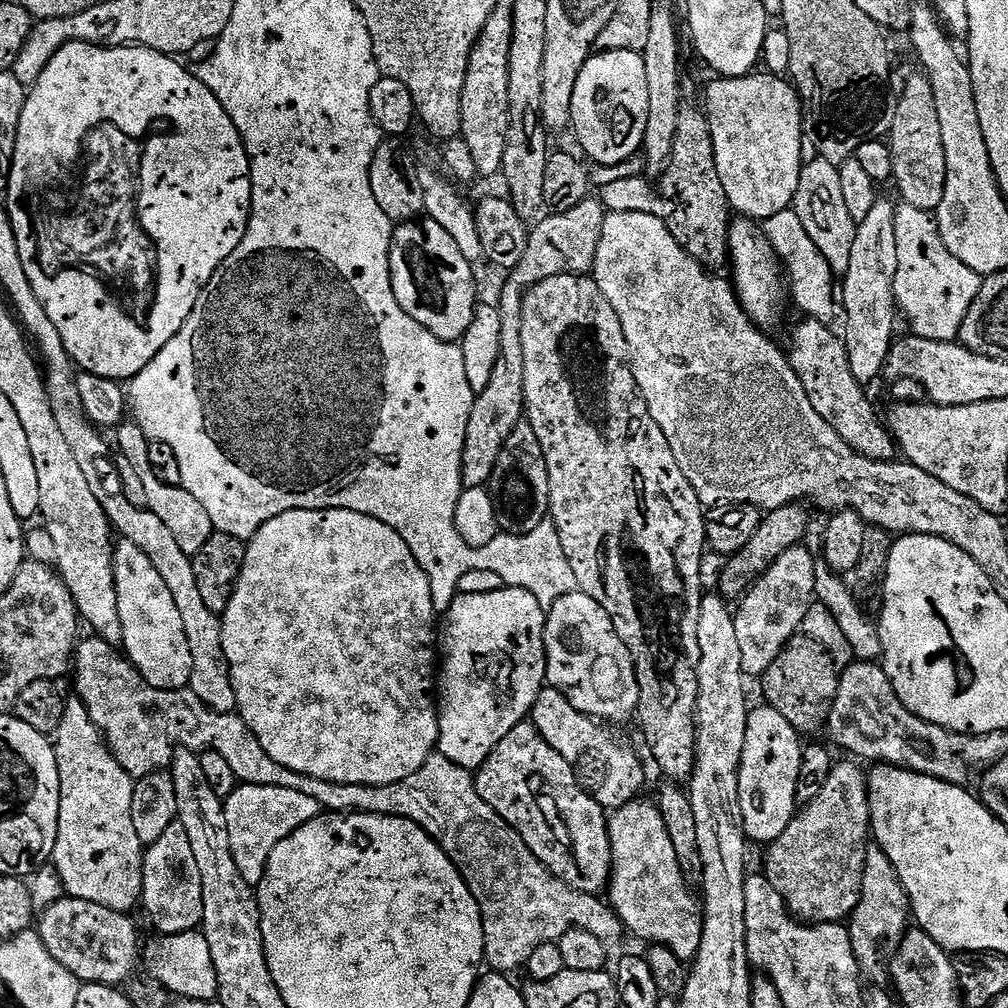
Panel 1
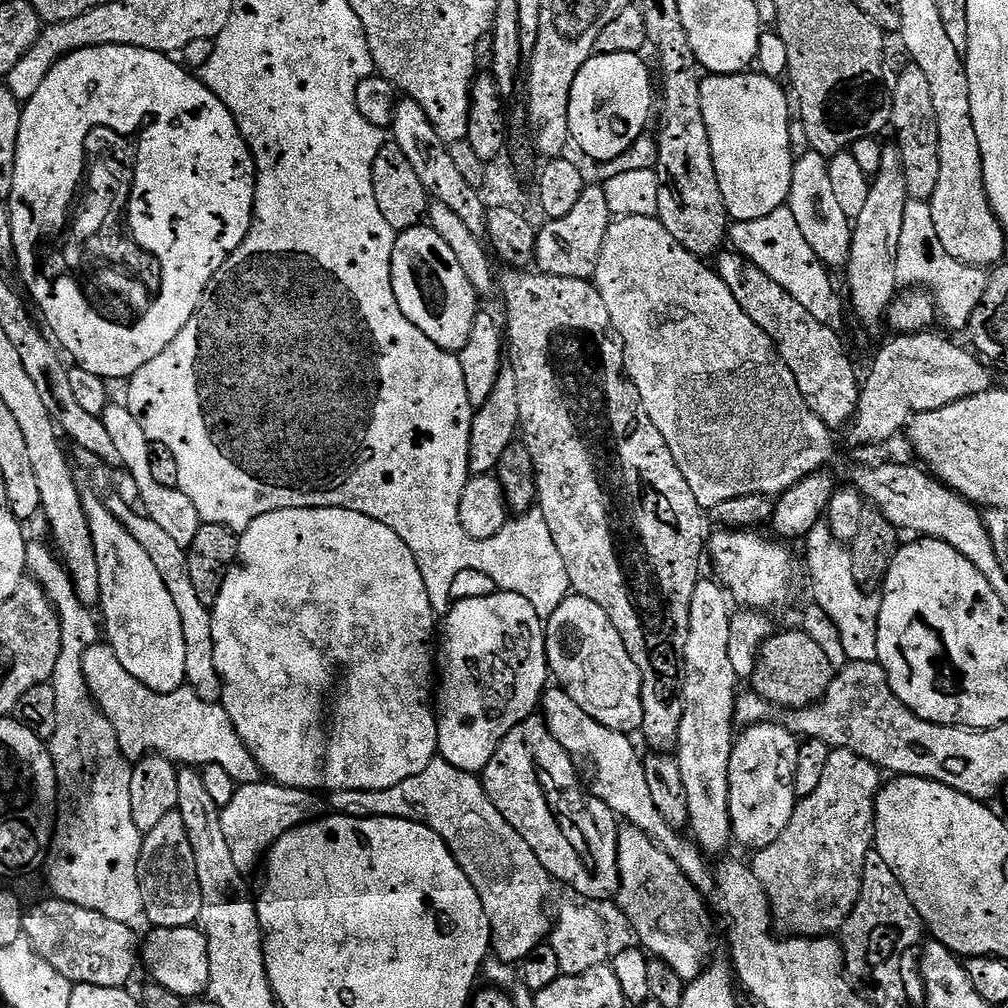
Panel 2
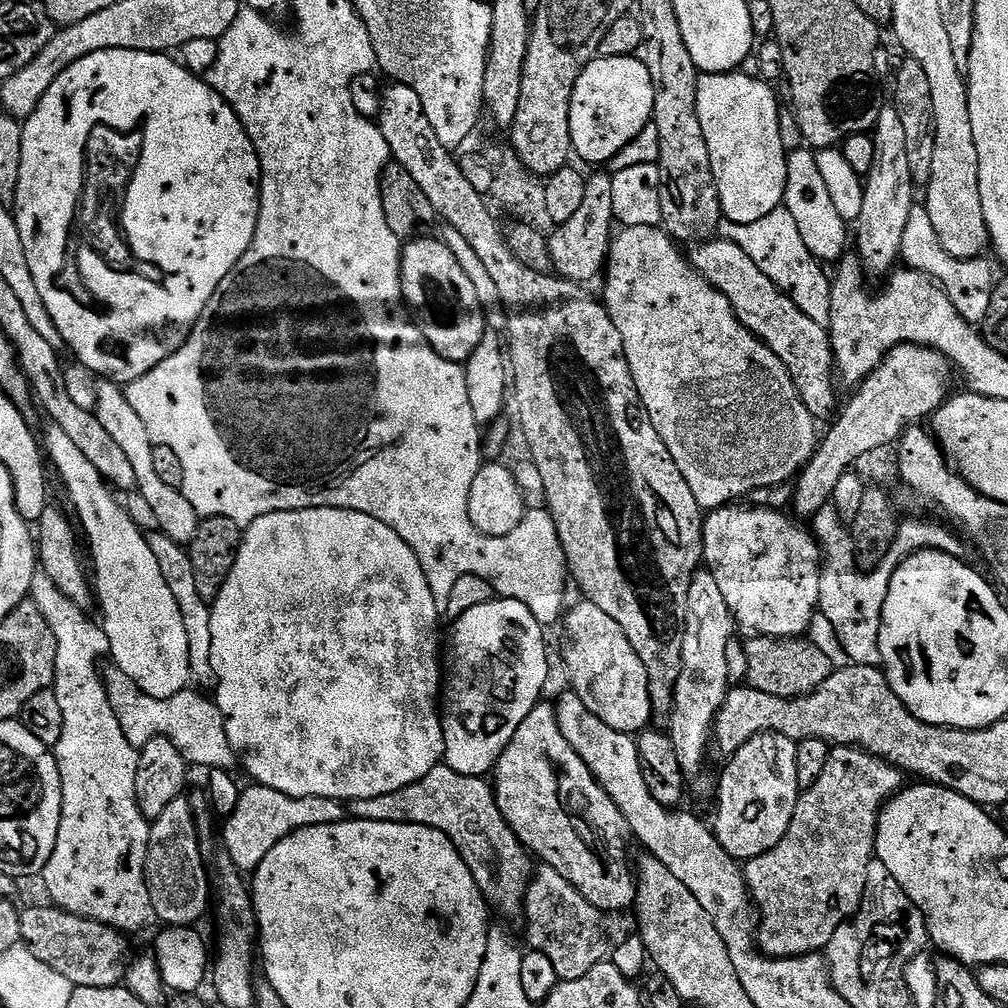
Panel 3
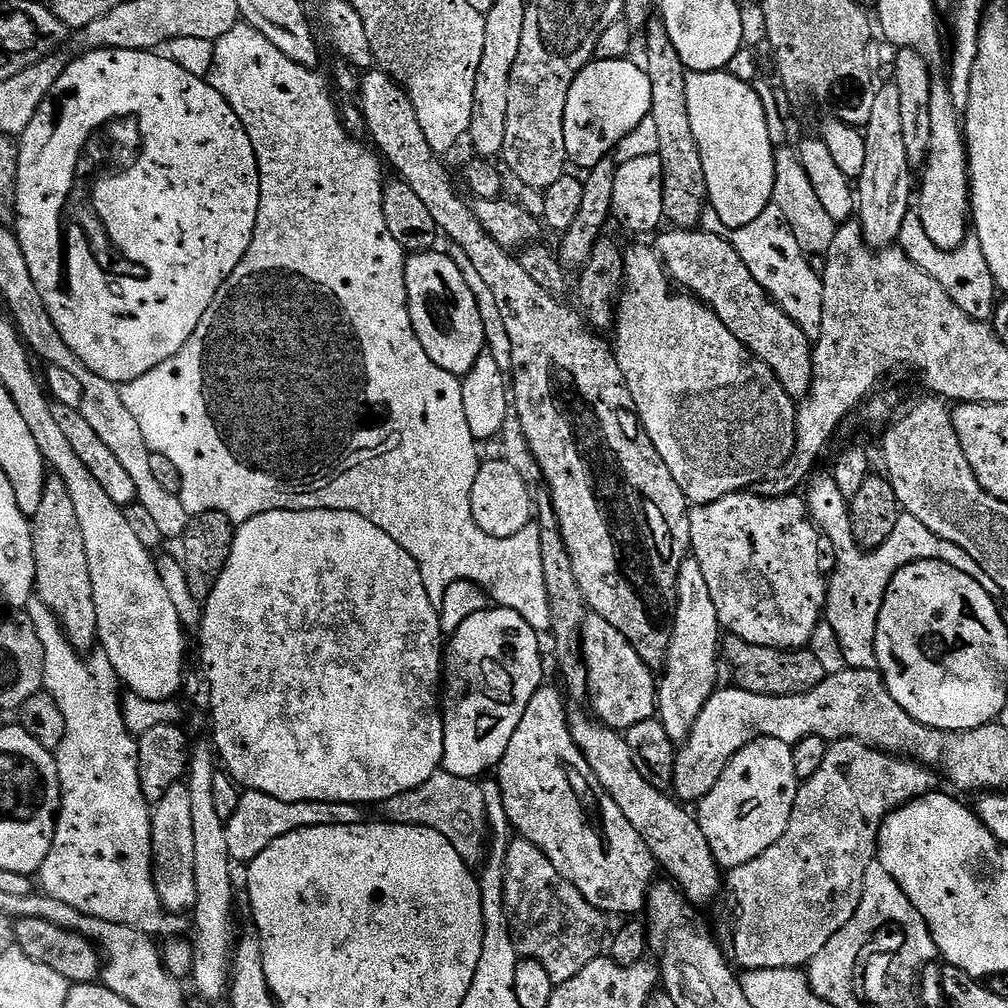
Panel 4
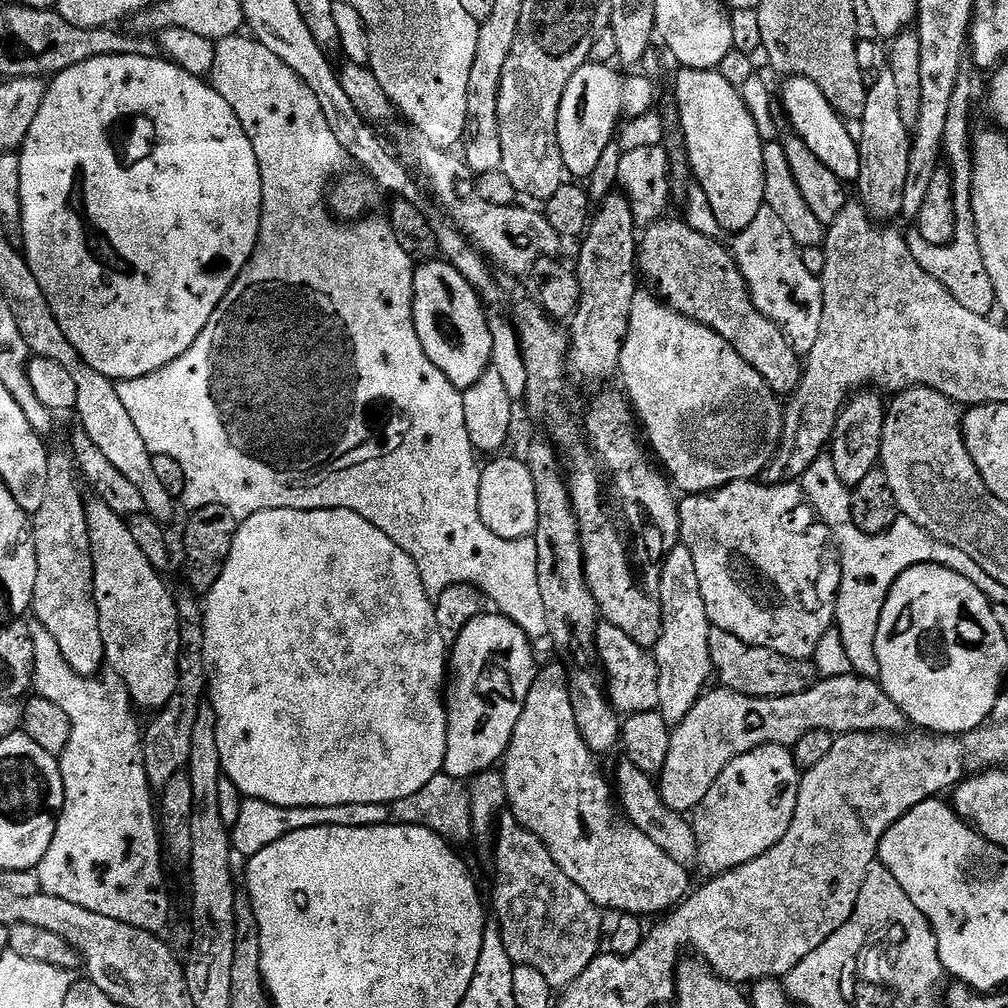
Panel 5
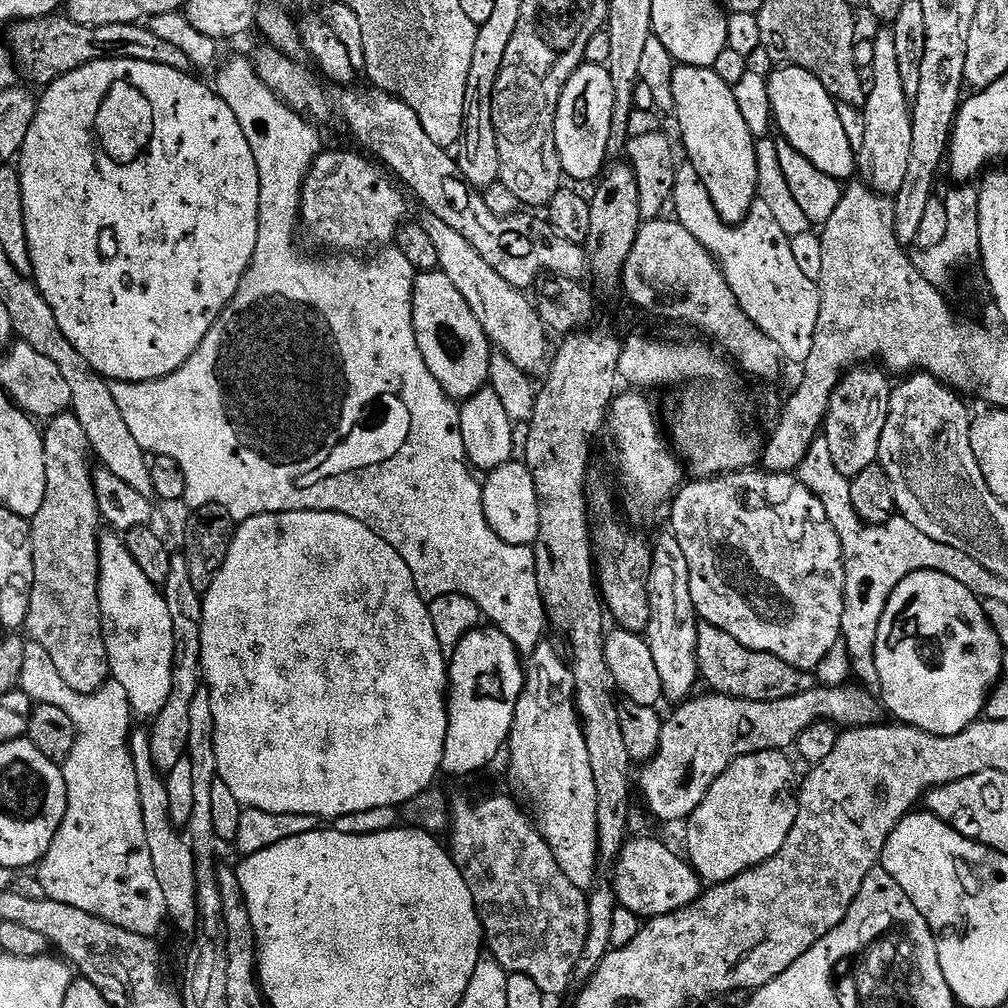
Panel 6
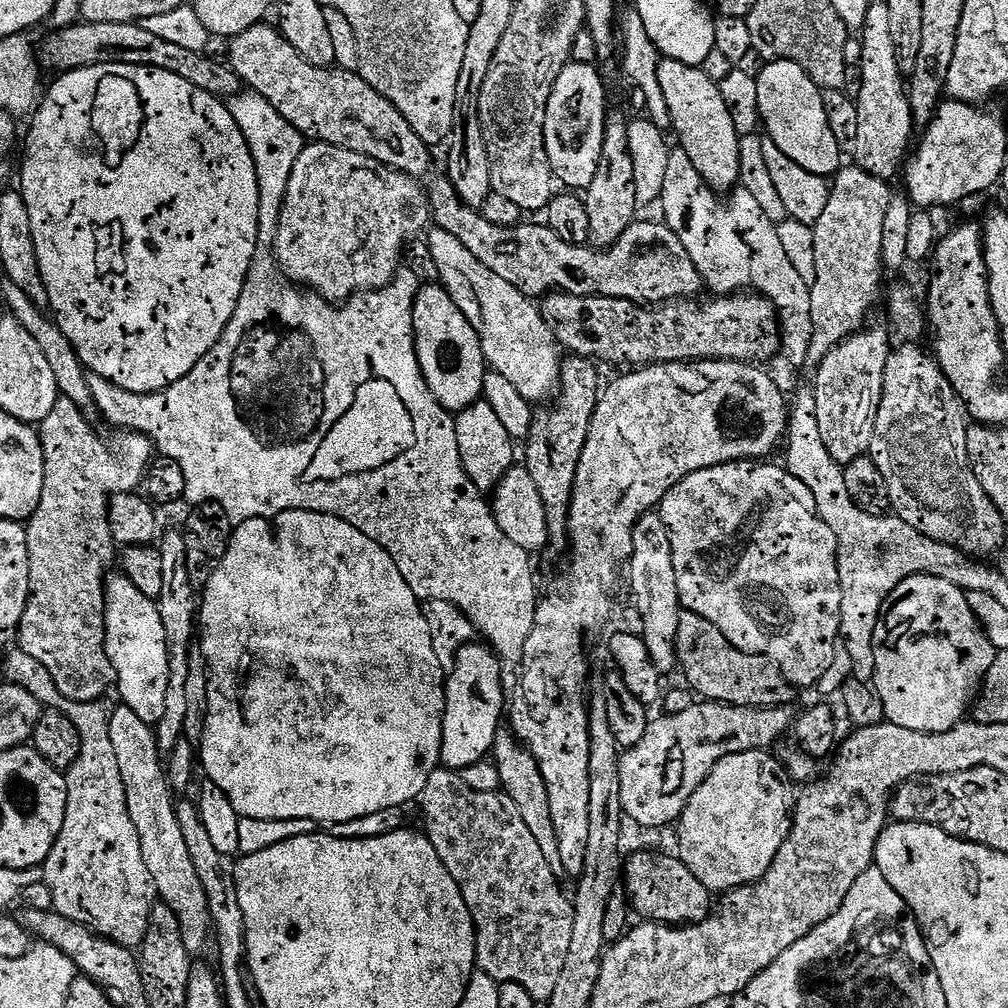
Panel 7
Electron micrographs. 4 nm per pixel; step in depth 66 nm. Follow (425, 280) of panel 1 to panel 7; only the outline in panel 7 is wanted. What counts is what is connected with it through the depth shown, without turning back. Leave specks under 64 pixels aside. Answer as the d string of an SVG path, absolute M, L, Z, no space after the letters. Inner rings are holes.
M439 282L425 283L419 294L416 295L414 330L416 331L416 353L420 369L438 403L447 412L458 414L481 399L484 394L484 376L490 370L484 362L482 342L478 338L474 326L470 326L466 314L462 314L462 310L458 308L458 302L454 302L454 298L450 298L450 294Z

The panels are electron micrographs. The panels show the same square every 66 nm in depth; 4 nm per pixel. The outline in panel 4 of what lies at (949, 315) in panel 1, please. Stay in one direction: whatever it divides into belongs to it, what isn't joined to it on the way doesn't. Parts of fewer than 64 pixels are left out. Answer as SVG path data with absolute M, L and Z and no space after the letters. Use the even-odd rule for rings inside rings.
M909 210L906 222L902 222L898 246L908 255L910 262L926 270L926 274L930 274L930 278L934 278L934 282L938 282L938 286L942 286L942 290L946 290L946 294L950 294L959 308L970 314L970 318L991 321L998 303L998 289L994 274L990 274L986 254L982 254L982 246L975 234L969 234L964 239L964 244L954 250L938 250L922 226L919 211Z

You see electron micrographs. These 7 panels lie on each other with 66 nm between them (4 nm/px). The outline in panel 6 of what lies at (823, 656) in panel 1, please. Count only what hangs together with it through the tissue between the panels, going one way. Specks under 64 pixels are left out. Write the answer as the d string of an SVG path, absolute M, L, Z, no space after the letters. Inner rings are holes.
M710 622L701 623L696 630L696 671L699 679L712 687L709 689L713 693L754 702L778 702L817 687L812 672L798 670L774 654L750 650L738 638L730 638L726 630L718 630Z

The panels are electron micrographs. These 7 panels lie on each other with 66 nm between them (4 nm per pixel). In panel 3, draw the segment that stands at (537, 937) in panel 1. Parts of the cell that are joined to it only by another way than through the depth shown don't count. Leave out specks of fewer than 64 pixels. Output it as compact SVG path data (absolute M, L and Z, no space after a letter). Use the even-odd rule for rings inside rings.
M108 666L108 669L103 669L102 675L106 694L109 695L114 714L122 726L122 734L126 734L126 742L130 742L130 746L139 750L146 746L146 742L161 736L178 746L182 758L190 766L196 767L197 764L204 770L232 770L234 766L237 767L238 757L227 741L223 718L218 706L209 697L207 700L196 692L185 690L159 700L140 692L138 686L134 686L134 682L126 678L120 668ZM441 762L426 778L394 790L394 794L351 801L346 812L353 820L425 824L446 834L458 854L462 854L462 862L470 866L470 874L474 874L474 882L478 882L480 893L489 905L508 916L521 915L524 895L534 875L534 860L498 810L496 793L487 779L458 774Z

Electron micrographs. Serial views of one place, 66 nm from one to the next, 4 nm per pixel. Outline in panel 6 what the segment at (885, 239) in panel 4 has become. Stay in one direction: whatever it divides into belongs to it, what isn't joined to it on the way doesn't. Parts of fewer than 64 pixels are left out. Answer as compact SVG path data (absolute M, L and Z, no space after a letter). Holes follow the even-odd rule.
M884 26L880 33L872 40L872 84L870 80L870 87L866 92L866 99L862 105L862 111L866 122L866 136L863 139L863 147L858 153L858 176L863 183L867 184L869 188L873 188L879 196L887 196L895 198L898 190L902 190L902 182L906 182L906 170L910 167L910 138L912 137L912 109L910 107L910 97L902 90L902 78L898 75L898 53L894 47L894 34L891 27Z

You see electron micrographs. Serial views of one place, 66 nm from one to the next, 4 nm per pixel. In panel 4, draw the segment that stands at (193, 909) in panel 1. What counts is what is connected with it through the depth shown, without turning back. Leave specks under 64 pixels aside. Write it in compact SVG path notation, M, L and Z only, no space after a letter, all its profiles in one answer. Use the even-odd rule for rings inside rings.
M181 782L170 786L170 790L166 790L166 794L162 794L162 798L155 801L151 814L152 881L158 890L158 898L162 902L164 911L169 914L175 914L175 912L191 913L196 906L198 886L194 886L194 817L187 783Z

